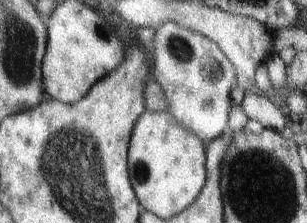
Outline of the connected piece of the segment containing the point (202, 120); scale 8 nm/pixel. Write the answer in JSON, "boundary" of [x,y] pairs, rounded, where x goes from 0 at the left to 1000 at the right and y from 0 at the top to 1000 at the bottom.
{"boundary":[[[544,99],[505,130],[505,193],[495,211],[495,350],[534,399],[557,502],[609,587],[635,592],[661,632],[687,632],[749,587],[749,507],[762,484],[752,408],[775,390],[775,345],[762,287],[700,179],[622,139],[622,126]]]}

